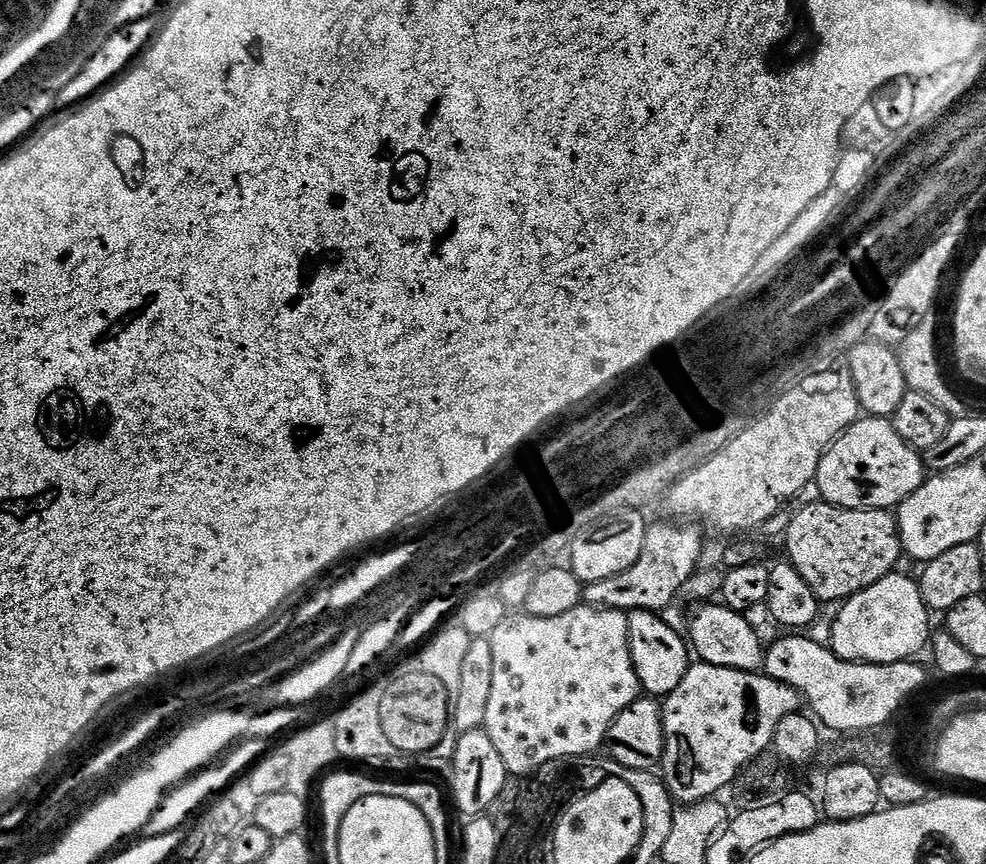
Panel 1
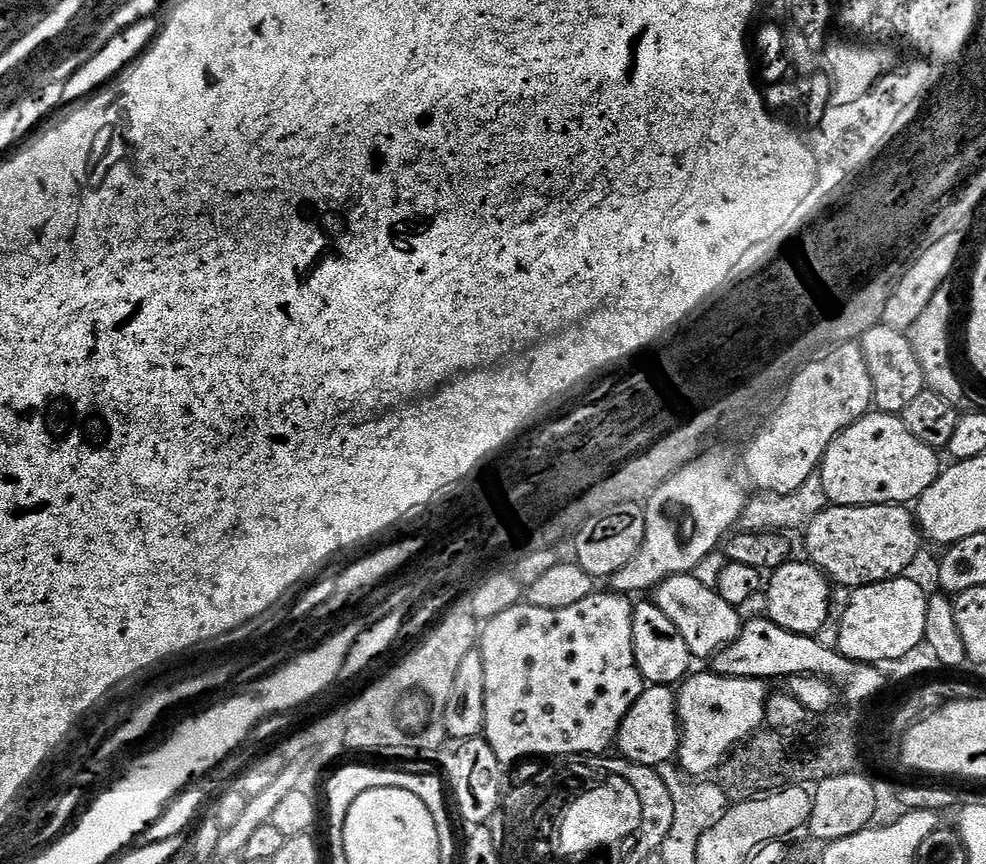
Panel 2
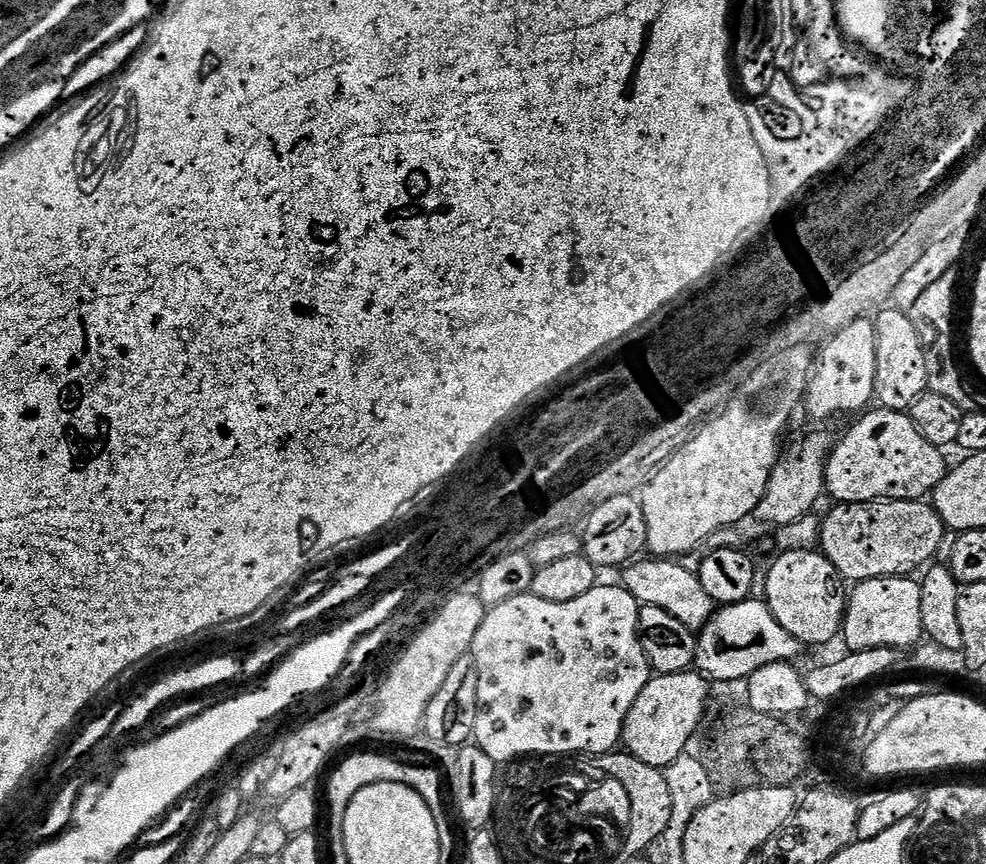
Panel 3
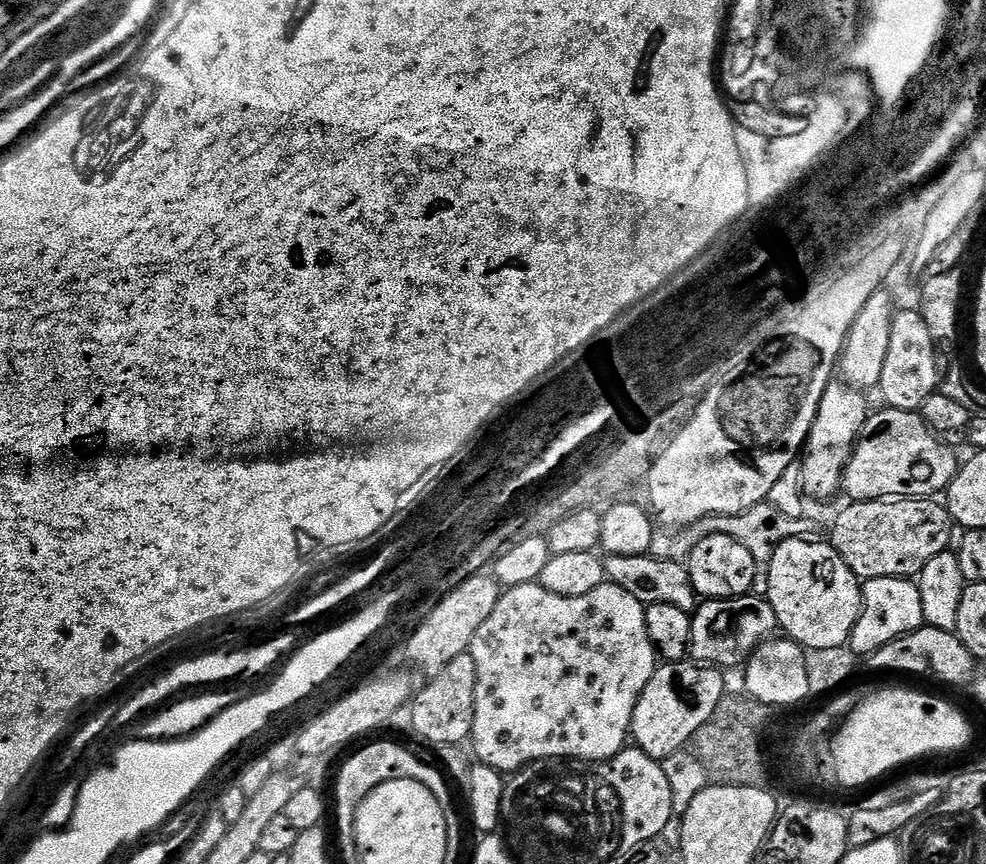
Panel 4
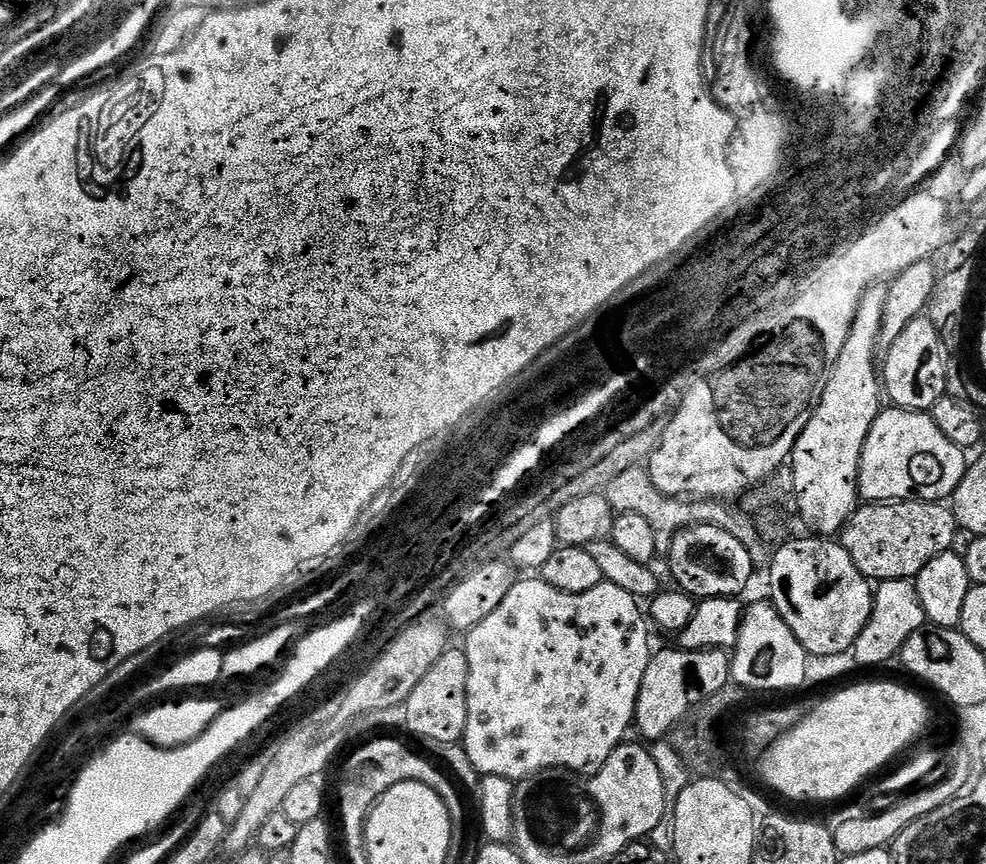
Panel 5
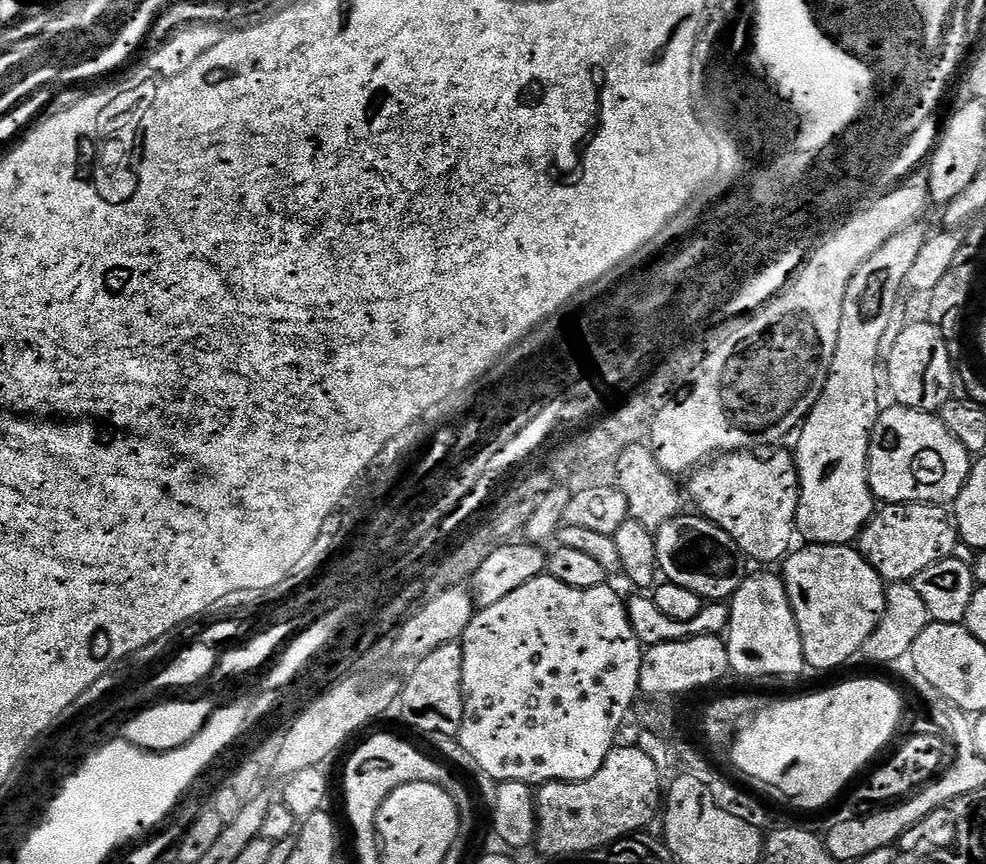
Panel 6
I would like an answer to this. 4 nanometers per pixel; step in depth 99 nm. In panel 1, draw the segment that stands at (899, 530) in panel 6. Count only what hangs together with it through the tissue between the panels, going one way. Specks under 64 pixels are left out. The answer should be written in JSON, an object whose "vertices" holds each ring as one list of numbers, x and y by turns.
{"vertices":[[819,502,797,507,795,511,782,537,788,551,786,560,806,578,806,586,814,590,817,600,846,601,897,571,896,563,902,560,900,531,889,509,839,508,836,504]]}

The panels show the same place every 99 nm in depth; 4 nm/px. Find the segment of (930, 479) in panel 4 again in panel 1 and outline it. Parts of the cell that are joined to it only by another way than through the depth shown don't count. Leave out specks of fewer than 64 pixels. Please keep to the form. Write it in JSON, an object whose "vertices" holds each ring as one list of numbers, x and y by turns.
{"vertices":[[878,416,861,418,852,424,833,444,828,447,828,452,816,471,816,483,821,488,823,499,839,508,887,508,899,509,900,504,914,490,918,490,926,479,926,469,921,453,911,448,894,430,891,419]]}

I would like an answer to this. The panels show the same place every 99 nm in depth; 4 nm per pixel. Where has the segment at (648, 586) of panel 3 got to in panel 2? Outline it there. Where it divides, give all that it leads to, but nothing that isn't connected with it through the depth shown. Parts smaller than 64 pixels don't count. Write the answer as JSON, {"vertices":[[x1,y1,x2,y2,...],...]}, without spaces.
{"vertices":[[685,574,682,576,671,576,654,589,654,603,674,626,682,634,682,638,688,640,688,645,693,657,697,661,711,661,717,652,721,652,726,645,738,638,742,627,742,619,738,613,737,605,726,602,711,583,703,584,699,575]]}

